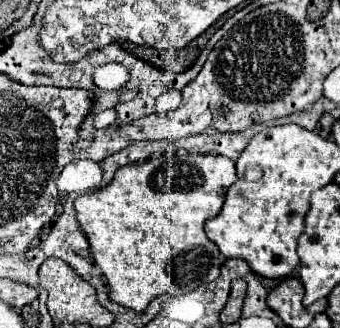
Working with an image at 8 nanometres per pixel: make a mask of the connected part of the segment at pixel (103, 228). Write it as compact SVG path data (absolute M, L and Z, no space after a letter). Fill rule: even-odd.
M163 154L159 158L151 158L147 160L145 164L129 164L129 166L123 166L119 172L115 172L115 178L101 190L95 190L91 194L83 194L75 200L75 210L77 210L77 222L83 230L83 234L87 236L89 240L89 250L91 250L91 256L93 256L93 262L101 268L105 280L107 280L107 286L109 286L109 298L125 308L133 308L135 312L143 312L147 308L147 304L161 296L161 294L185 294L185 292L191 292L195 288L199 288L201 284L209 284L213 282L217 276L219 276L219 270L221 270L221 260L217 258L219 256L219 248L215 244L209 242L209 238L205 236L205 222L213 216L219 214L223 202L225 202L225 192L227 188L237 180L237 174L235 174L235 164L229 160L229 158L223 158L223 156L191 156L191 154Z

